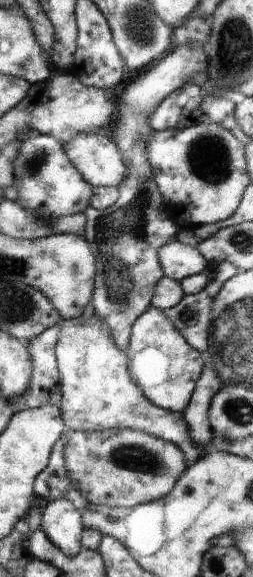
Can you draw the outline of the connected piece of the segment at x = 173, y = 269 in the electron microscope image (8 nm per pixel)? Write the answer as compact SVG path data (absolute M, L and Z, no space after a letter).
M179 240L164 244L159 252L163 275L182 283L184 279L205 271L206 259L197 247L189 246Z

